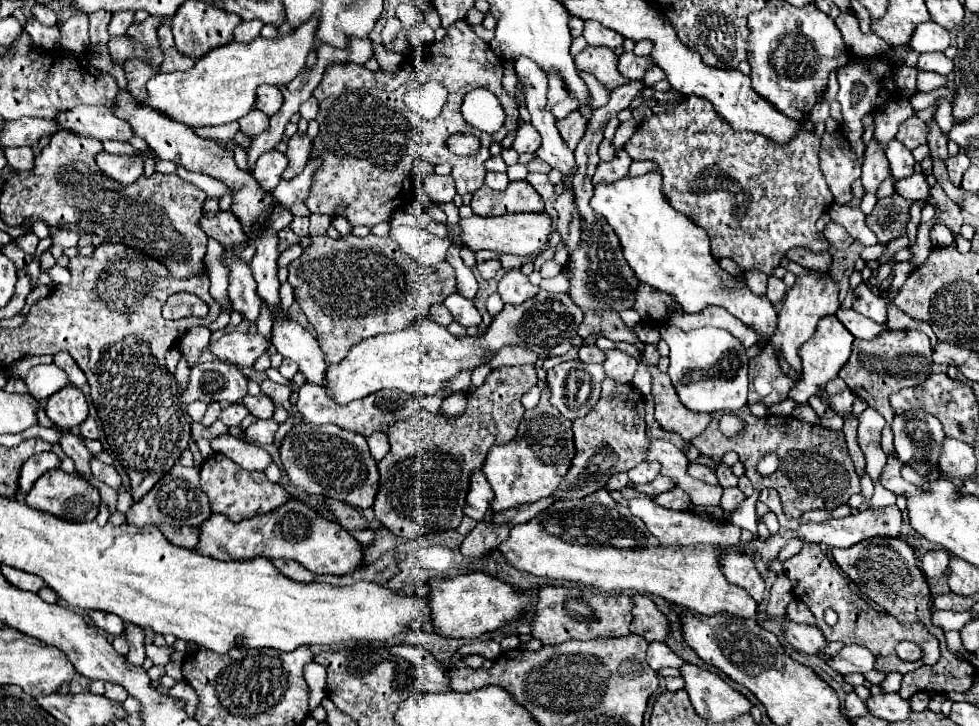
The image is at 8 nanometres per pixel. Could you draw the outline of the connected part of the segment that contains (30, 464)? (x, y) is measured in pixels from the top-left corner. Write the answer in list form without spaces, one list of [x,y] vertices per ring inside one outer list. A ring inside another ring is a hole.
[[[53,452],[47,454],[39,454],[35,458],[29,458],[27,462],[23,462],[21,466],[21,474],[19,474],[19,494],[27,494],[31,490],[31,486],[35,484],[35,480],[45,474],[51,468],[59,468],[59,458]]]

